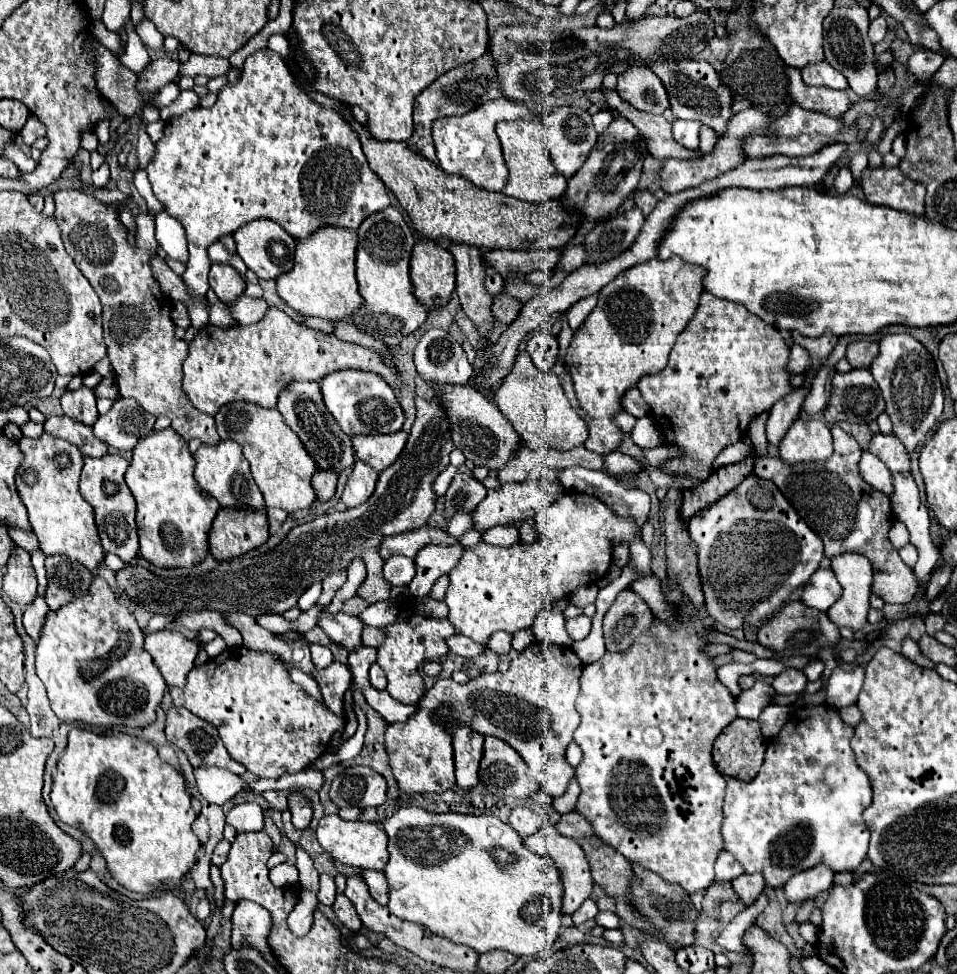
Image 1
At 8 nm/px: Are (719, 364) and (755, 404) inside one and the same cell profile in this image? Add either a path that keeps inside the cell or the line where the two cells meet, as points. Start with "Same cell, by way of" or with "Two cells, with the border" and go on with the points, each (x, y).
Same cell, by way of (748, 386), (756, 402)

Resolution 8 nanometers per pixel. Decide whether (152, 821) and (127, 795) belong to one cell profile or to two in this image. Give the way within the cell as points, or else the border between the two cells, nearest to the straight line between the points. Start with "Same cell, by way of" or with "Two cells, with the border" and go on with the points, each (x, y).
Same cell, by way of (128, 820)

